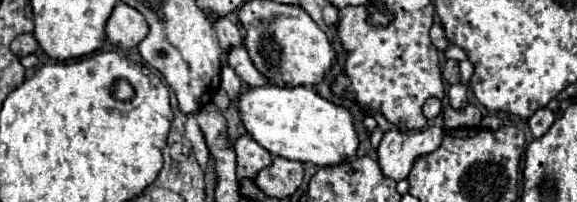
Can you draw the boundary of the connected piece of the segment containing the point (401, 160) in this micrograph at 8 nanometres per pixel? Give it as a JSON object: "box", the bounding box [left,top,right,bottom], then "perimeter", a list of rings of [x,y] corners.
{"box":[377,126,443,182],"perimeter":[[[427,126],[419,132],[387,132],[377,148],[377,162],[383,176],[395,182],[405,180],[415,160],[435,152],[441,146],[441,140],[443,130],[437,126]]]}

